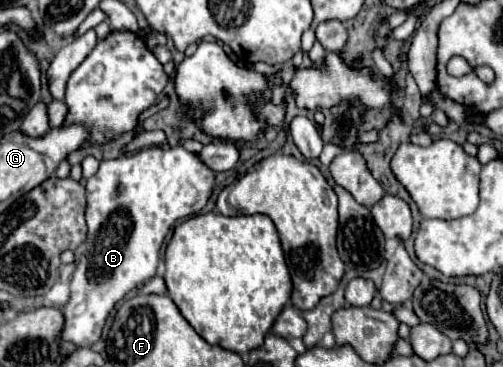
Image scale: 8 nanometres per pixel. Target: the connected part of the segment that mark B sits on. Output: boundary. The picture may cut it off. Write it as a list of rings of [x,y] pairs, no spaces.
[[[181,145],[149,147],[129,157],[101,161],[99,171],[87,179],[85,187],[87,189],[85,217],[89,233],[87,239],[77,249],[79,265],[71,281],[71,299],[63,309],[65,315],[65,329],[61,335],[63,339],[73,341],[77,347],[91,347],[95,341],[99,341],[101,329],[113,305],[121,301],[131,289],[141,287],[155,275],[161,245],[173,223],[179,219],[187,219],[205,207],[213,191],[213,179],[215,173],[209,167],[203,167],[203,163],[199,163],[199,157],[195,153],[185,151]]]

